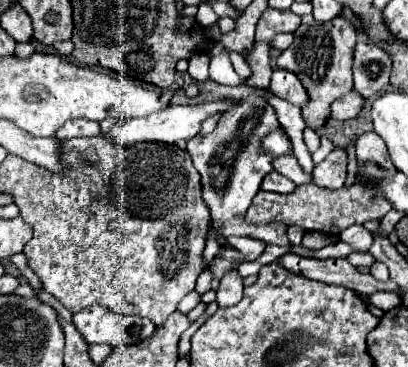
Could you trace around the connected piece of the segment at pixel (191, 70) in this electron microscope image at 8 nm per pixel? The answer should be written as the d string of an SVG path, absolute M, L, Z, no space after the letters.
M194 54L190 60L188 60L188 74L194 82L202 84L208 80L208 64L210 64L210 58L206 54Z

